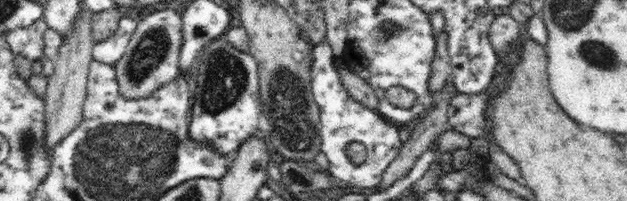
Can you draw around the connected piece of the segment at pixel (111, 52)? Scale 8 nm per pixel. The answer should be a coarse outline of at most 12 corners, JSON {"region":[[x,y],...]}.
{"region":[[121,17],[117,31],[92,47],[93,60],[112,65],[121,59],[135,31]]}

